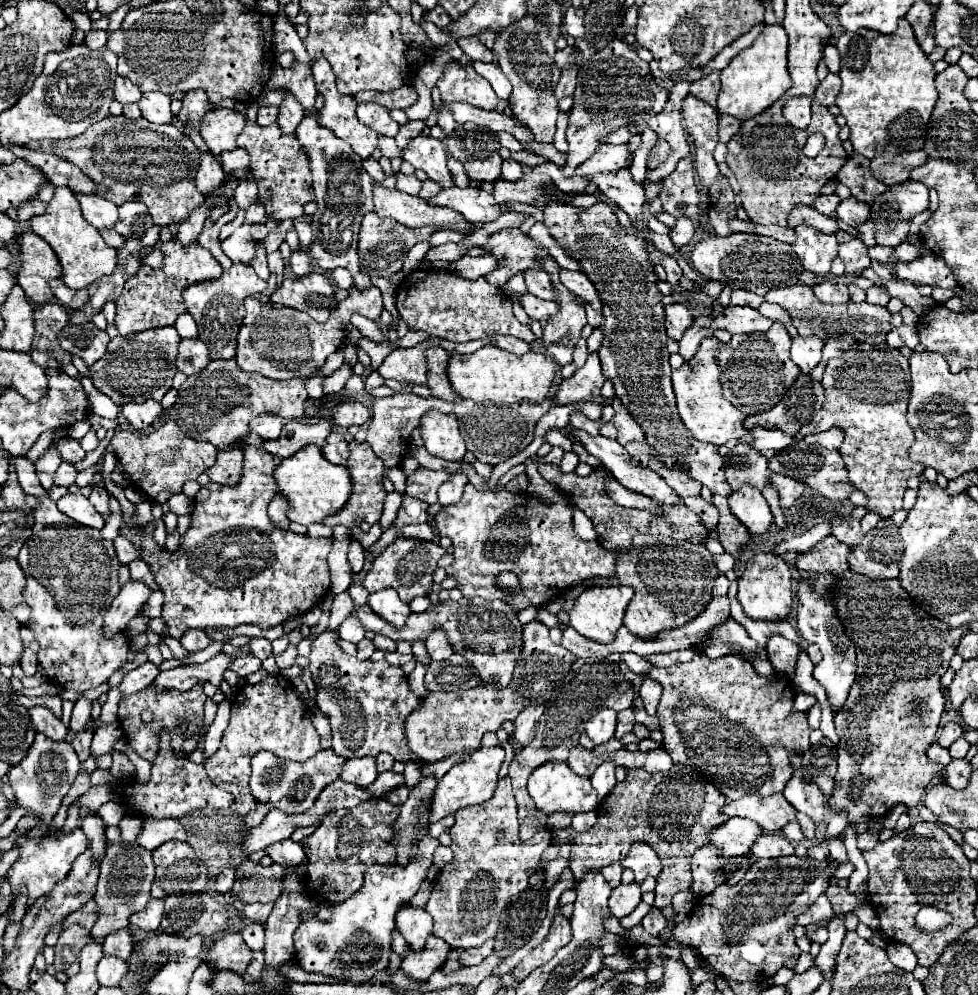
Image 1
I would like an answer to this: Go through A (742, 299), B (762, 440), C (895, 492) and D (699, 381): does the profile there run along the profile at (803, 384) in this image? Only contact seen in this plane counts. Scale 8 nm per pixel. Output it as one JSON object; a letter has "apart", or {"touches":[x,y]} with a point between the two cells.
{"A":"apart","B":{"touches":[773,429]},"C":{"touches":[819,407]},"D":{"touches":[743,424]}}

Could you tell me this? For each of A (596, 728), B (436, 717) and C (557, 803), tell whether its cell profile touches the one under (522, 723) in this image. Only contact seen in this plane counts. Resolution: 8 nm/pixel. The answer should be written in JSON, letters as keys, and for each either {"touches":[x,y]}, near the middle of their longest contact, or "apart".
{"A":"apart","B":{"touches":[527,708]},"C":"apart"}

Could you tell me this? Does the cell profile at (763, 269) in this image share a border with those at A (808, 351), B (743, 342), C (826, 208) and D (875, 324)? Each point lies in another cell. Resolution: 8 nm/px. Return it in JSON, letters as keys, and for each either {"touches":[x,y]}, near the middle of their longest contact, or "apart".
{"A":"apart","B":"apart","C":"apart","D":{"touches":[779,287]}}

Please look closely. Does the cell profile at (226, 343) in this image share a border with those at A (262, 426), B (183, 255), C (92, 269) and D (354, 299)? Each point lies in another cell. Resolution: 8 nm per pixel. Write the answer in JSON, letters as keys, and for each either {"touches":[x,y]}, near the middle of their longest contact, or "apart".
{"A":"apart","B":{"touches":[196,283]},"C":"apart","D":{"touches":[241,322]}}

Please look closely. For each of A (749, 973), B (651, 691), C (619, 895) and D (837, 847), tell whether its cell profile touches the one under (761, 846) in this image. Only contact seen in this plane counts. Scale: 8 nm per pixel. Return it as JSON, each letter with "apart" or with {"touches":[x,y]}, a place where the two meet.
{"A":{"touches":[775,858]},"B":"apart","C":"apart","D":"apart"}

